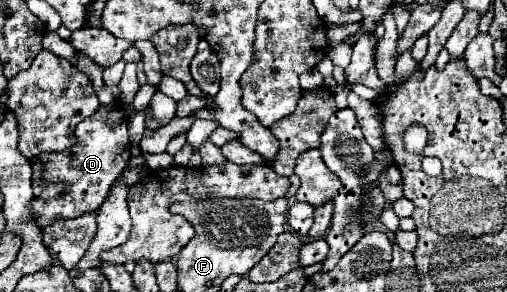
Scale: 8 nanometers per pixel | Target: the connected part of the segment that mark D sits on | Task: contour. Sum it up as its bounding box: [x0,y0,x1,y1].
[33,106,131,226]

